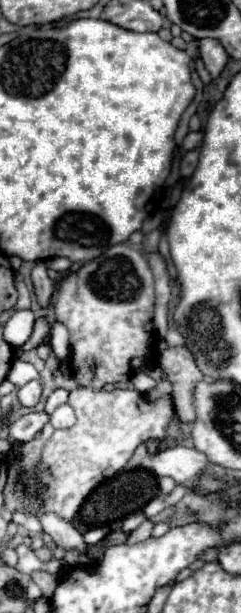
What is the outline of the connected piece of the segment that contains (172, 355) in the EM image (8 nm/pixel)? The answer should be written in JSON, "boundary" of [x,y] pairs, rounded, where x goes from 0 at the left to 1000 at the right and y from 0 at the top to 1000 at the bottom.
{"boundary":[[[697,566],[656,582],[664,599],[697,612],[697,622],[722,635],[722,661],[730,674],[755,690],[797,690],[813,684],[805,670],[805,631],[813,625],[846,622],[846,612],[830,602],[813,602],[813,592],[797,589],[797,576],[780,576],[772,566]]]}

